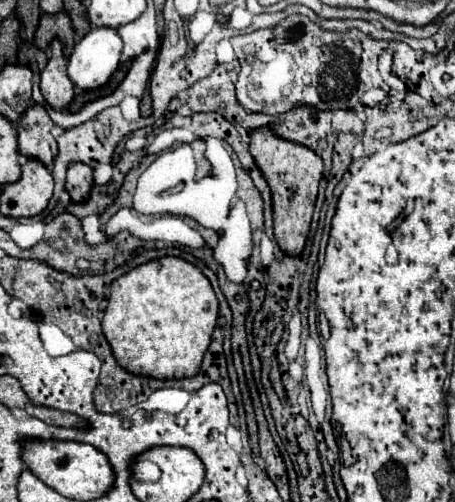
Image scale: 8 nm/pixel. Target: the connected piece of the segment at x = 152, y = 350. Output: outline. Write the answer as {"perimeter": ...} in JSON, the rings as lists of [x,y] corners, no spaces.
{"perimeter":[[[181,257],[147,261],[111,283],[103,333],[123,369],[155,379],[193,377],[211,343],[219,303],[209,279]]]}

